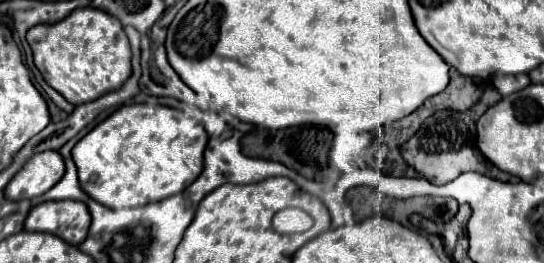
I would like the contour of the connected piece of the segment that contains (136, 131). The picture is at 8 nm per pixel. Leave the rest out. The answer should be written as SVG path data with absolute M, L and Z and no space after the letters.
M129 104L97 124L73 148L81 188L109 208L159 202L183 192L203 170L207 132L195 118L161 104Z

